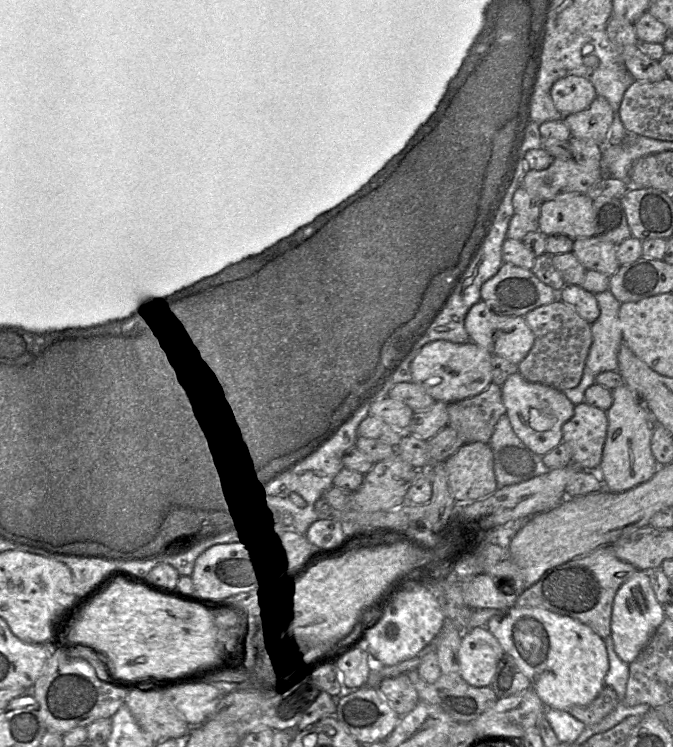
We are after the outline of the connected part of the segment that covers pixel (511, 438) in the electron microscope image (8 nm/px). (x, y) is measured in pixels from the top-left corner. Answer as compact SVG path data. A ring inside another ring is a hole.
M503 415L497 422L489 445L493 453L493 468L498 488L530 480L549 470L542 462L542 456L532 452L517 437L506 415Z

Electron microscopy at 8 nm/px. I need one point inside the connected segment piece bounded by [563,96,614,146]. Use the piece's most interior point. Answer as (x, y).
(593, 123)

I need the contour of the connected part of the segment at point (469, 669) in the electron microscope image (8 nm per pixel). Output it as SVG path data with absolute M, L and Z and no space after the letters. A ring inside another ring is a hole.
M486 627L468 629L459 647L459 673L472 686L488 687L504 655L504 649Z

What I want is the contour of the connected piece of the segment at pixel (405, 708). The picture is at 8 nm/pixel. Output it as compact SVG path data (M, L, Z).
M407 674L383 680L378 690L400 716L411 712L420 702L418 693Z

